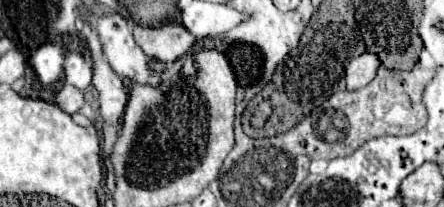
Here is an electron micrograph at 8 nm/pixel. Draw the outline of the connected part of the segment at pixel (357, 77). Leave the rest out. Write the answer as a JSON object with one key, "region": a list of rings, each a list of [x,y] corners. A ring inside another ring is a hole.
{"region":[[[364,53],[356,59],[352,59],[348,65],[346,65],[346,73],[344,73],[344,89],[346,91],[356,91],[356,89],[362,89],[366,87],[372,77],[376,77],[376,71],[380,67],[380,59],[372,53]]]}

